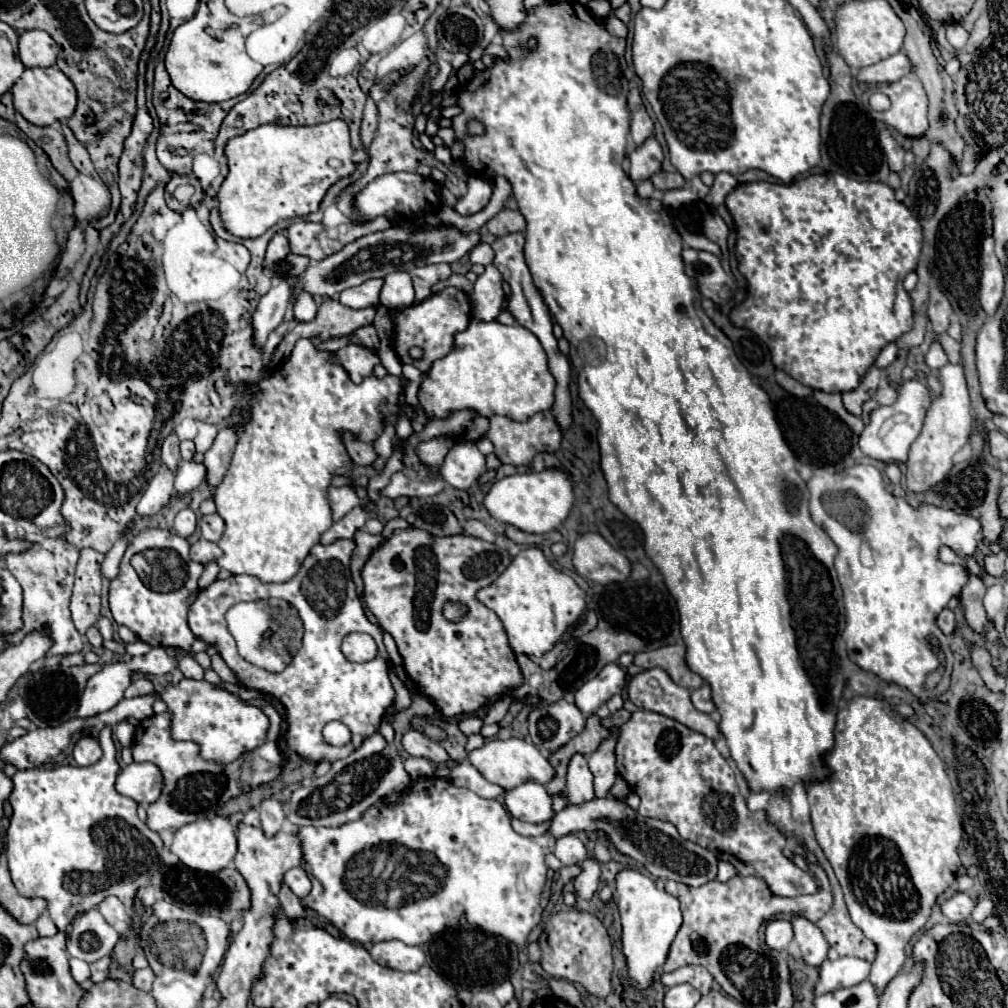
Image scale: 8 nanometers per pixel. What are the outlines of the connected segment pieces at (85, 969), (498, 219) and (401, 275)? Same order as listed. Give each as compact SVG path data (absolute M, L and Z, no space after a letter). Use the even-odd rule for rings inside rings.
M69 958L69 966L71 966L71 976L73 976L77 982L89 980L89 964L87 964L87 962L77 960L77 958Z
M503 208L495 218L491 218L485 228L495 236L505 236L511 232L523 232L525 230L525 218L517 210Z
M395 272L387 274L383 278L383 288L381 288L381 304L387 308L405 308L411 306L415 300L411 276L407 272Z

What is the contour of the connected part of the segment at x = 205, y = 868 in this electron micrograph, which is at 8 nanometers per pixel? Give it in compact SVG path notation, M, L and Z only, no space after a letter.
M215 816L211 820L209 818L203 818L199 822L185 824L185 826L181 826L175 832L171 852L177 854L179 860L185 866L193 868L193 870L201 870L201 872L217 872L217 870L223 870L233 860L233 856L237 852L235 828L223 816Z

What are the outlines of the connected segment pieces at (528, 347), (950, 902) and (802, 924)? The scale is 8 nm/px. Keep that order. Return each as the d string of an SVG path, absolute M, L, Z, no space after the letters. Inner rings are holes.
M471 320L469 328L455 336L455 352L437 360L429 376L423 376L419 402L427 416L435 418L445 418L453 410L471 408L483 416L503 414L525 422L533 414L553 408L555 384L541 342L527 328Z
M957 892L955 896L947 898L943 904L941 904L941 912L947 916L947 920L951 922L963 922L969 918L971 910L973 910L975 902L973 898L969 898L965 892Z
M795 916L791 924L795 932L795 942L799 944L799 950L801 950L801 958L811 966L821 966L829 950L829 944L823 932L803 916Z

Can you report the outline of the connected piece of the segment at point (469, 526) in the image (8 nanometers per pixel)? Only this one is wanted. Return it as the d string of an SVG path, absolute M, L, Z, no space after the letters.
M467 520L467 522L463 524L463 534L475 536L475 538L481 538L481 540L487 540L487 542L495 542L495 540L497 540L495 532L489 530L489 528L487 528L483 522L479 522L479 520Z

